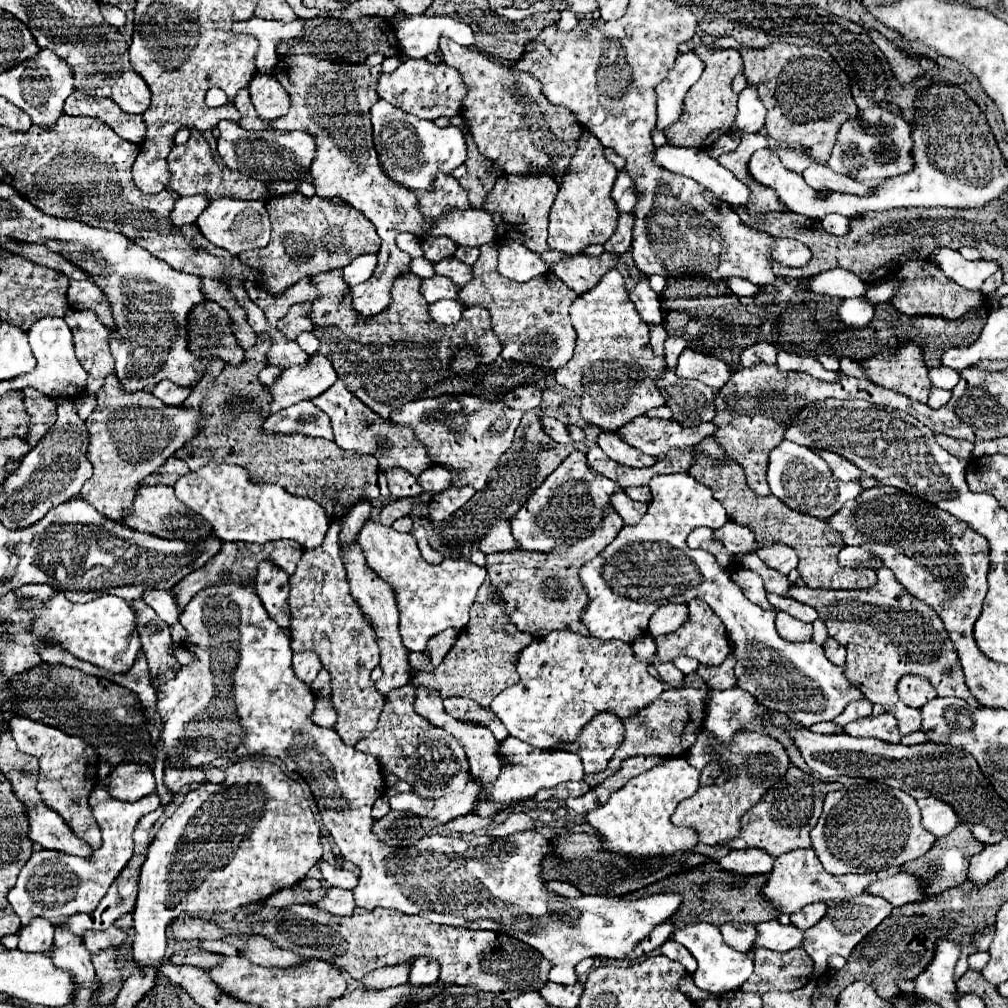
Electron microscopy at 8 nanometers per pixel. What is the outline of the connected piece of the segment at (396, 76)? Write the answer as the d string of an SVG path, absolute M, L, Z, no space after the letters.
M407 59L393 73L383 73L377 79L377 95L379 99L399 107L405 113L435 121L437 117L443 117L443 115L455 117L461 113L463 99L467 95L467 87L459 71L447 67L445 63L433 65L425 59Z

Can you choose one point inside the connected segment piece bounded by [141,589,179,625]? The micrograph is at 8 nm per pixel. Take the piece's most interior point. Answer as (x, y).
(163, 603)

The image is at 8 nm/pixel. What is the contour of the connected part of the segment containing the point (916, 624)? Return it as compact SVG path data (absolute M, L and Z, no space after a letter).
M881 567L877 571L879 581L869 589L859 591L835 591L835 589L809 589L793 585L787 597L797 599L817 609L819 619L827 625L829 635L835 637L847 649L845 677L855 685L871 703L881 703L885 711L899 719L901 735L909 735L921 729L921 713L903 705L897 697L897 681L907 675L923 675L929 679L939 697L959 697L971 707L977 707L977 699L965 685L963 669L955 647L943 627L943 621L931 607L919 603L913 595L907 595L895 581L893 571Z

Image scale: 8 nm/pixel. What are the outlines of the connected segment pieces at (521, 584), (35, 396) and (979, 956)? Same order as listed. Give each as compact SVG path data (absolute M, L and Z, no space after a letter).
M613 507L603 509L603 523L589 537L579 539L573 545L555 547L549 553L539 551L501 551L487 555L487 573L489 583L495 589L495 595L503 601L505 615L509 615L511 623L523 633L533 637L545 637L551 631L569 629L583 637L589 631L579 623L579 611L587 605L587 593L579 583L579 567L599 555L623 529L623 519Z
M33 387L23 389L23 401L25 401L25 409L29 413L29 423L27 423L29 437L25 437L25 443L29 447L35 447L37 441L55 425L57 405L43 393L35 391Z
M979 951L969 957L969 967L975 971L981 971L987 965L987 961L989 961L989 951Z

